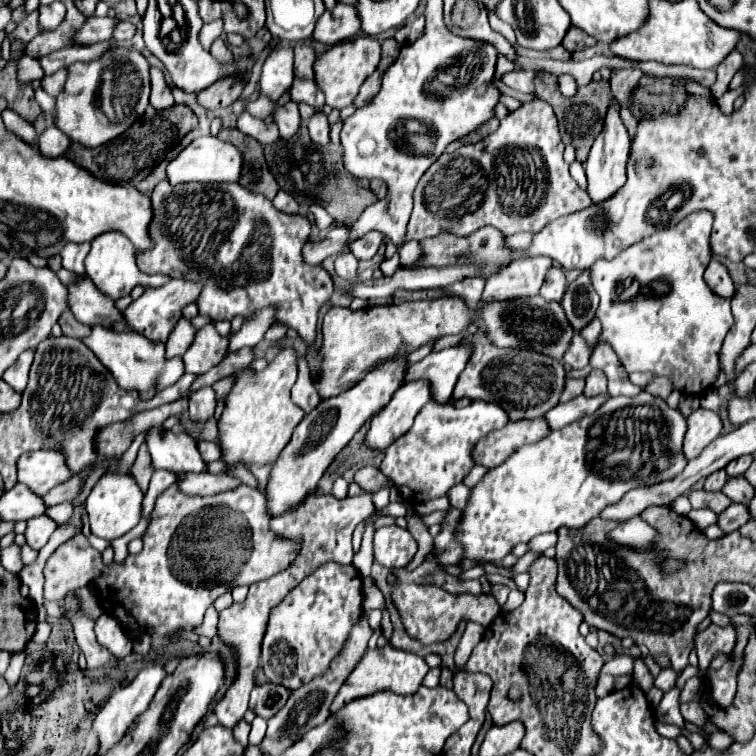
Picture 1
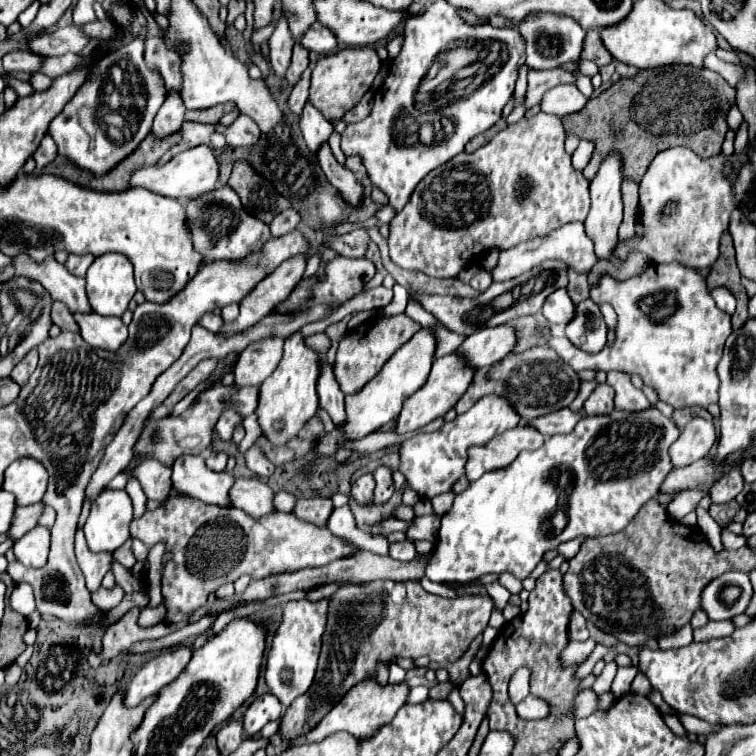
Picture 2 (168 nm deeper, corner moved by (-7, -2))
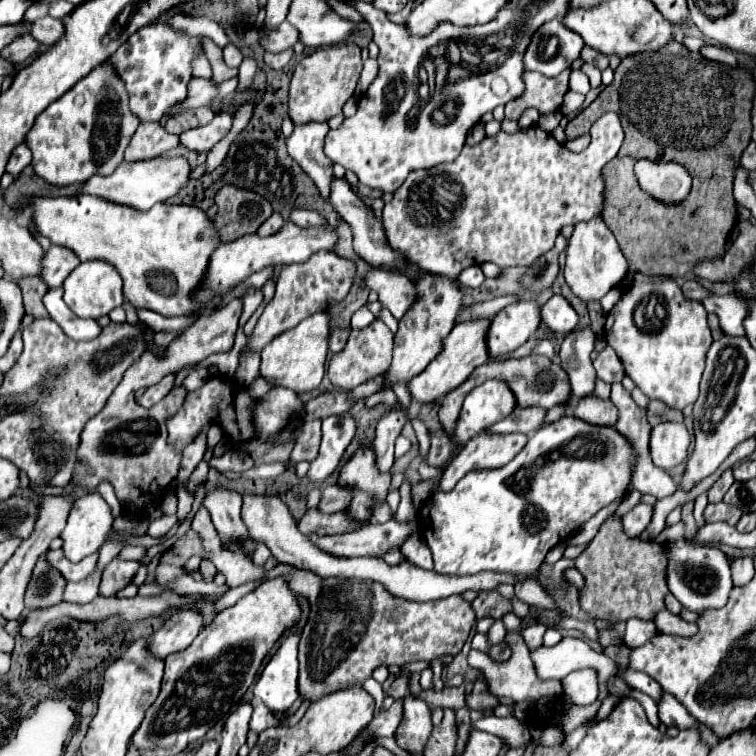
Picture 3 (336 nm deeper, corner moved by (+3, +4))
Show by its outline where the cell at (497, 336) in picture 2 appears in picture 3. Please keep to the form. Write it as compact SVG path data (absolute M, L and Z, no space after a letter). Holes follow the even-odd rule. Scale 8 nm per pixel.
M521 300L495 314L487 334L489 356L507 354L529 340L541 326L541 306L535 300Z

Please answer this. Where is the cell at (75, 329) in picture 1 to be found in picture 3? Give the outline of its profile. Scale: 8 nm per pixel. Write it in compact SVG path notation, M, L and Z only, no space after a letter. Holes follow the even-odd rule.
M31 276L31 278L17 280L17 286L21 288L21 294L23 294L23 308L25 308L25 312L31 314L33 318L47 318L47 310L45 310L43 302L41 302L45 292L49 290L47 284L41 278Z

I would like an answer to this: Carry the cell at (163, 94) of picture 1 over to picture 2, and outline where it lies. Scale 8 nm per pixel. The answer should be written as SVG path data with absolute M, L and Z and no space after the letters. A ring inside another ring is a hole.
M167 94L163 106L159 108L155 122L153 122L153 132L157 136L167 136L173 132L179 132L181 124L185 120L185 106L179 94Z

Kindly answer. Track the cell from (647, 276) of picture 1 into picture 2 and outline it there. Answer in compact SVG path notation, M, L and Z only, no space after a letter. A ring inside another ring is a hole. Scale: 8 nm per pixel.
M671 262L671 266L661 264L649 264L643 274L631 276L627 280L617 280L611 274L603 274L597 284L589 290L589 296L597 304L611 304L619 316L615 326L615 342L607 344L599 354L587 354L585 350L579 350L577 346L571 346L569 338L551 338L549 346L555 348L555 352L561 356L563 362L567 362L575 372L579 370L623 370L627 374L639 374L647 386L653 386L659 394L659 400L667 404L675 404L675 408L685 406L701 406L707 408L709 404L717 402L719 398L719 378L717 378L717 364L723 356L723 346L729 334L733 332L731 316L717 308L709 286L705 282L705 276L701 270L691 270L691 266L677 266L677 262Z

